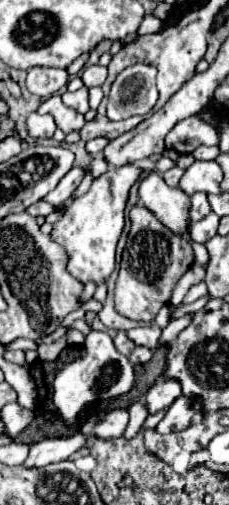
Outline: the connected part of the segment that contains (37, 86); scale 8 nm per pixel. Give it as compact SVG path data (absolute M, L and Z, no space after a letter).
M36 66L28 70L26 88L44 100L56 94L62 86L66 86L66 82L68 82L68 74L64 68L38 68Z

